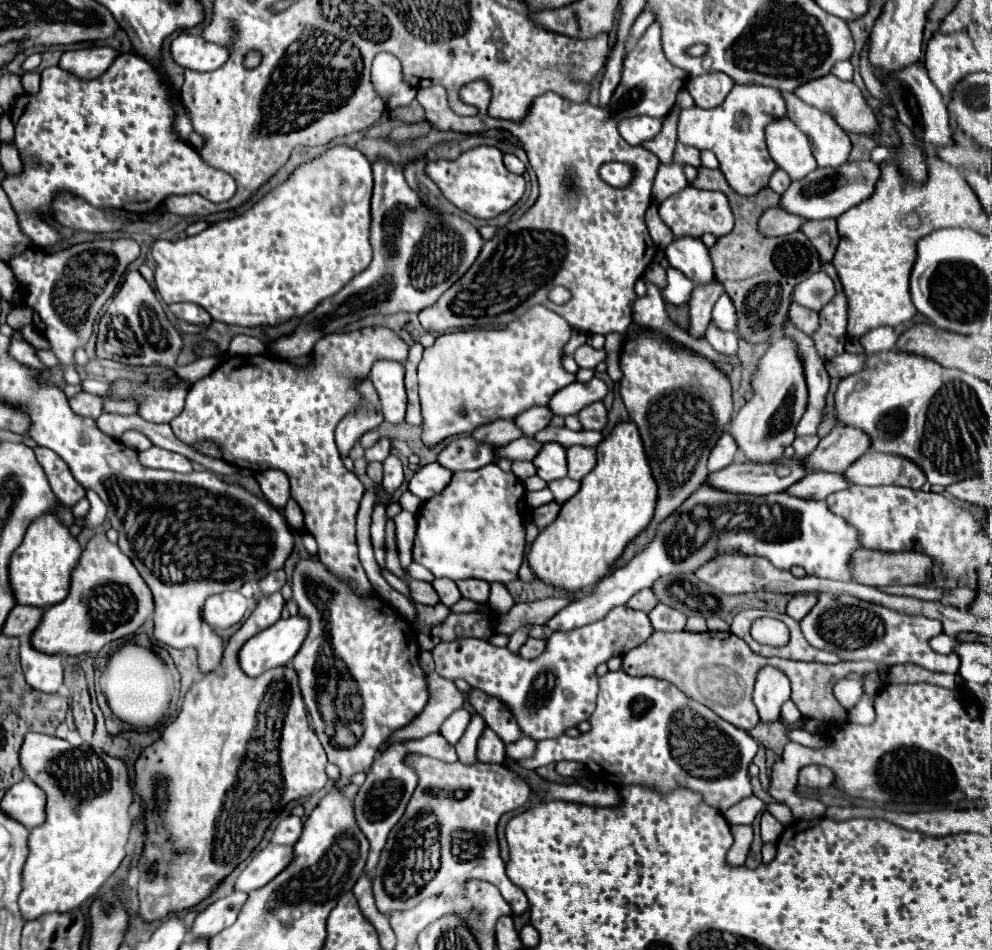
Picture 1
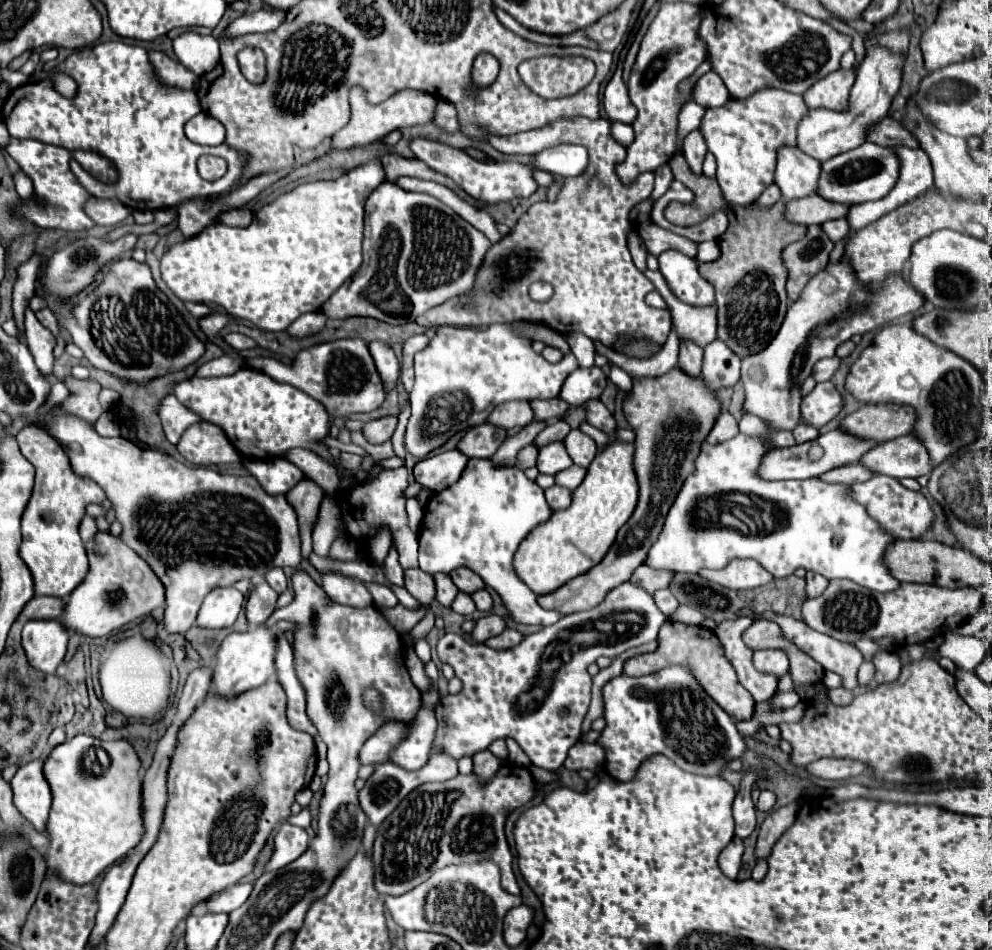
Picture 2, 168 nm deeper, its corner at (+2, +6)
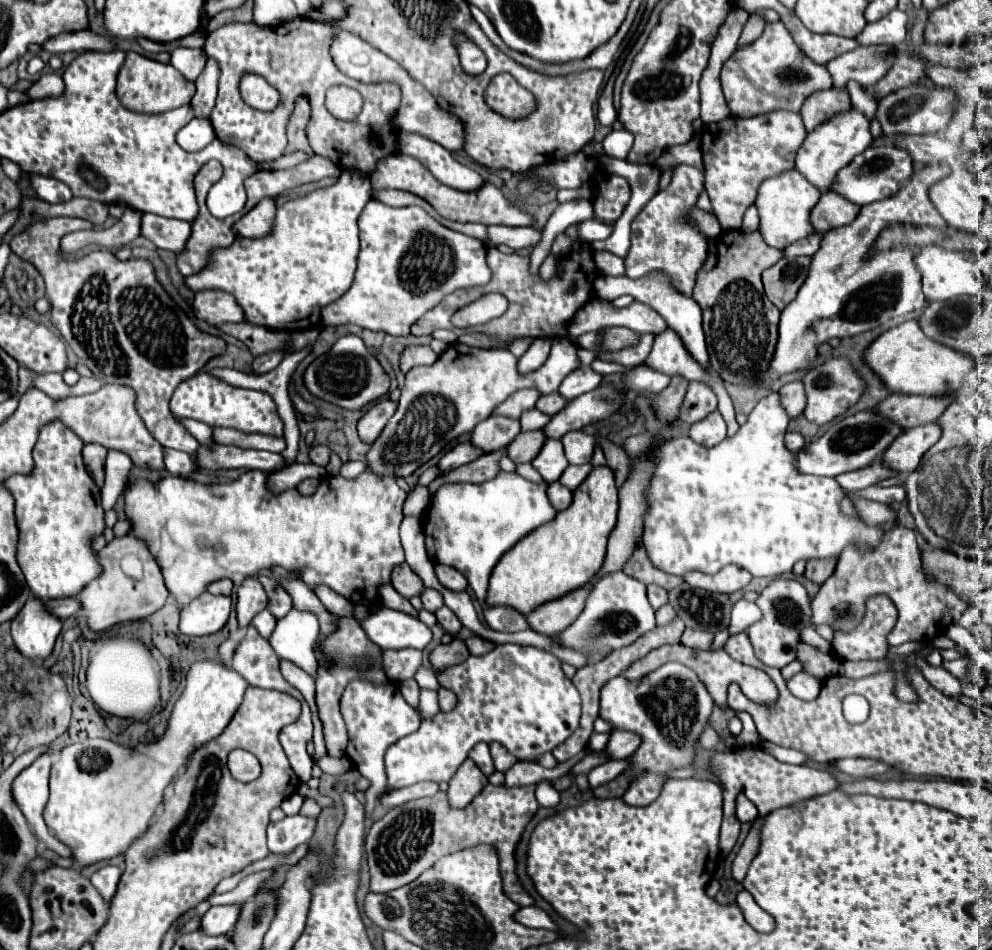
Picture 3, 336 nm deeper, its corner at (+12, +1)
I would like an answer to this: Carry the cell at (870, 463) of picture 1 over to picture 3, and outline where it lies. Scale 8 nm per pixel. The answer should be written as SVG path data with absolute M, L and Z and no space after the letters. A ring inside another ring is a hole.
M926 423L926 425L918 425L912 429L906 429L882 455L882 461L900 471L902 475L914 471L922 459L922 455L940 439L942 429L940 425L934 423Z

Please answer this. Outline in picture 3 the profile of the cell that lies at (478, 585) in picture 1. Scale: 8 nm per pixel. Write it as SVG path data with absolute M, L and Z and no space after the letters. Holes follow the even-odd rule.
M436 563L436 577L444 587L448 587L452 591L464 591L468 587L468 581L464 579L464 575L460 571L456 571L454 567L442 565L442 563Z

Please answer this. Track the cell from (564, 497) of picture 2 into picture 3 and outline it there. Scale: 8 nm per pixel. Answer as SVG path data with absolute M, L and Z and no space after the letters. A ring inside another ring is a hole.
M558 481L548 485L548 497L552 501L552 505L556 507L556 511L562 511L562 509L568 509L570 503L572 503L572 491L564 485L560 485Z

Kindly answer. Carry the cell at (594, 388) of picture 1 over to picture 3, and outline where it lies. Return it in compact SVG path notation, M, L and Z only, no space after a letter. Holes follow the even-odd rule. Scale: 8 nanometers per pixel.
M590 365L578 367L576 371L572 371L572 375L566 375L564 383L560 385L560 395L566 401L572 401L574 397L596 389L600 385L600 381L602 381L602 375L596 373Z

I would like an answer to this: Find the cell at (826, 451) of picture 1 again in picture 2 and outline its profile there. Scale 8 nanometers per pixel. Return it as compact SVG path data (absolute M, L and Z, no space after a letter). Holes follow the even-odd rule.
M862 406L840 420L838 428L878 444L908 434L910 426L914 426L914 414L910 414L910 410L898 410L896 406Z

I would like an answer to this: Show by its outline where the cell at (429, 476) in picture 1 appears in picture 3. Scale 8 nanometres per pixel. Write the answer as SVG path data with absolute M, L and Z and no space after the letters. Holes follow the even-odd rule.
M460 443L460 445L456 445L452 451L448 451L448 453L440 459L438 467L442 469L442 473L446 473L448 469L452 471L452 469L464 465L464 463L470 463L470 461L482 457L482 455L486 455L486 451L474 447L472 443Z

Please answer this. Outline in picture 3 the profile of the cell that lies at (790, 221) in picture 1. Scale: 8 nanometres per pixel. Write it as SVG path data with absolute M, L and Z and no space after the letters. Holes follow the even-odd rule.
M824 193L816 207L812 209L812 225L818 229L818 233L826 233L828 229L848 225L856 219L860 207L856 203L850 203L842 195L836 193Z

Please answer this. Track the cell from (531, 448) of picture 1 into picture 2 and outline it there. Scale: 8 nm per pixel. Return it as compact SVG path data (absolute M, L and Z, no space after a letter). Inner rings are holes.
M564 420L550 422L550 424L546 426L546 430L542 430L542 432L536 436L536 440L534 440L532 444L538 446L538 448L542 448L542 446L554 442L554 440L564 440L568 432L570 432L570 428L568 428L568 424L566 424Z

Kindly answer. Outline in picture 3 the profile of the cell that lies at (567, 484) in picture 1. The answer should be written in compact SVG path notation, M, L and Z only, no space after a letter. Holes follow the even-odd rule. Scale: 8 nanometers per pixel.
M586 463L586 465L570 465L570 467L566 467L566 471L562 473L562 477L560 477L560 483L564 483L568 489L576 489L586 477L588 477L588 473L592 471L594 467L590 465L590 463Z

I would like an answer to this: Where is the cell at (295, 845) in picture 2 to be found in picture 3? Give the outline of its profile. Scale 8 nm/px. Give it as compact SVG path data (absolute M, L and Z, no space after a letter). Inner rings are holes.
M284 817L268 825L268 849L272 853L290 853L300 843L308 843L316 829L316 817Z

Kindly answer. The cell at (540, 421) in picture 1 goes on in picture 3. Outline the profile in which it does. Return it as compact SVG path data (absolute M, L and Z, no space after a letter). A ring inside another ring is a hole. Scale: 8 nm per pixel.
M552 393L552 395L542 395L536 403L536 409L540 409L546 415L556 415L558 411L562 411L566 405L566 399L562 399L560 393Z

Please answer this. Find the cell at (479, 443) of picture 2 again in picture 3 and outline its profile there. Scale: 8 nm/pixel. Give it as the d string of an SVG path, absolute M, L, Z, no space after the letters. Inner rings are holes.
M492 415L476 425L476 429L472 431L472 443L474 447L480 447L484 451L498 451L502 447L508 447L518 433L520 433L518 419Z

